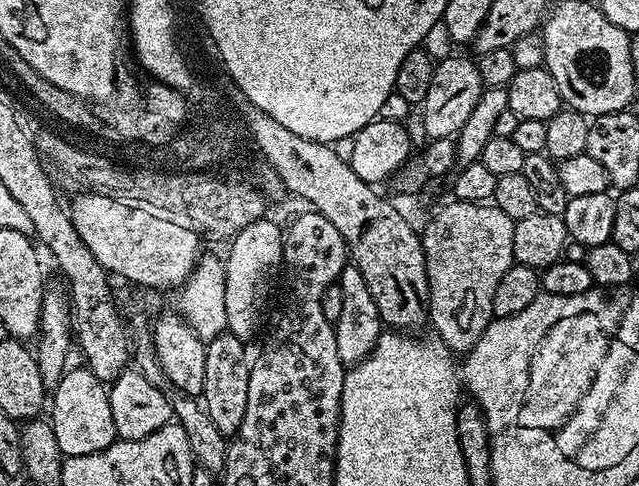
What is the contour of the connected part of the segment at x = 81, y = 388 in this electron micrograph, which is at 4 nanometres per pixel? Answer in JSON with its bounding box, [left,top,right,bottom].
[49,365,117,457]

